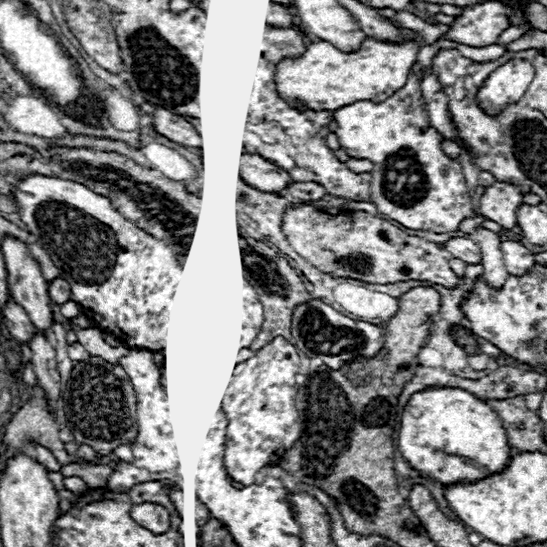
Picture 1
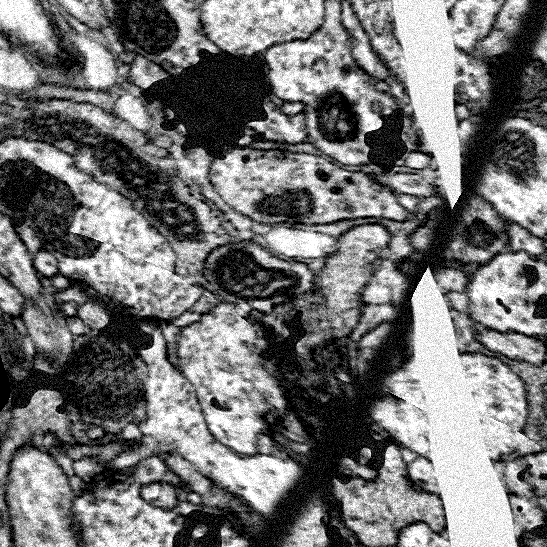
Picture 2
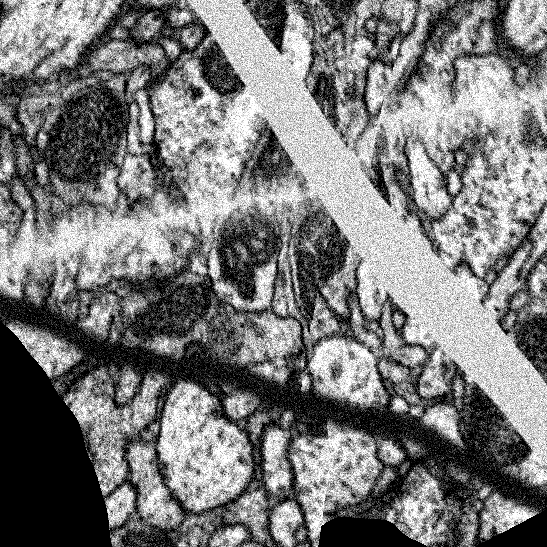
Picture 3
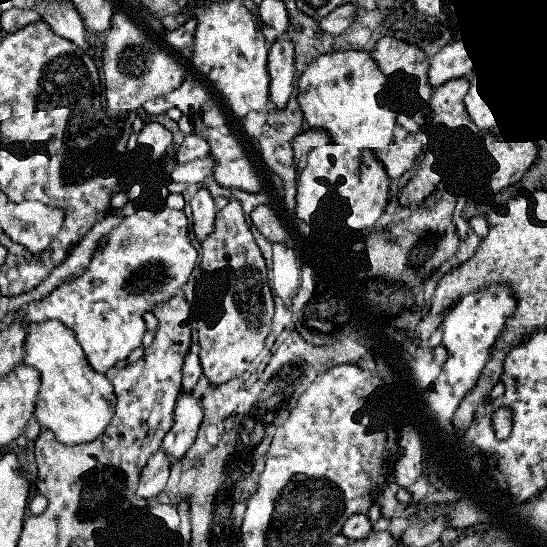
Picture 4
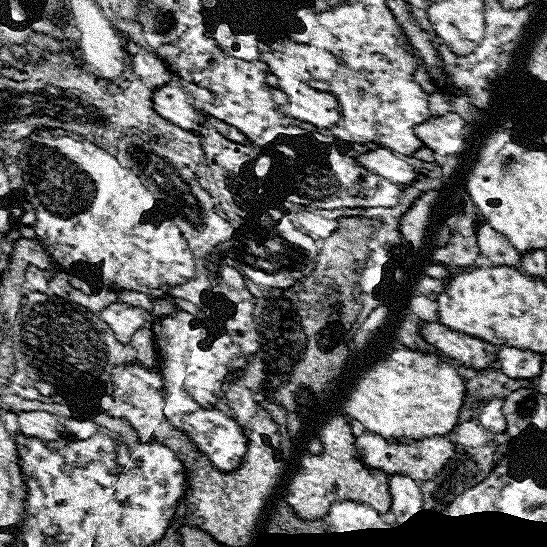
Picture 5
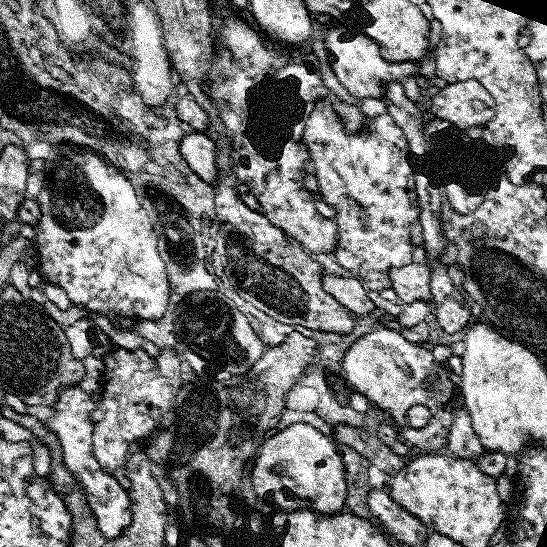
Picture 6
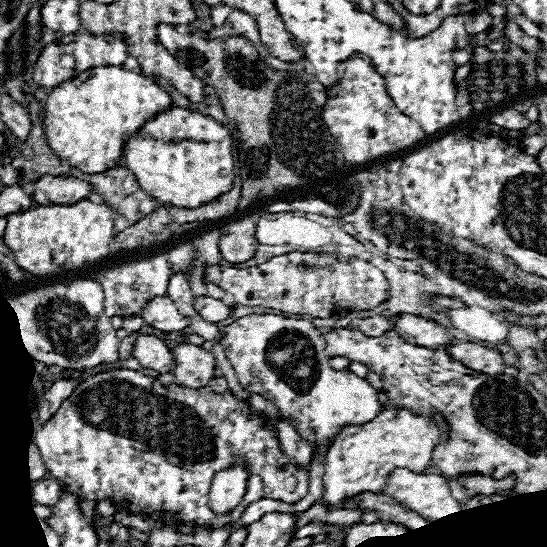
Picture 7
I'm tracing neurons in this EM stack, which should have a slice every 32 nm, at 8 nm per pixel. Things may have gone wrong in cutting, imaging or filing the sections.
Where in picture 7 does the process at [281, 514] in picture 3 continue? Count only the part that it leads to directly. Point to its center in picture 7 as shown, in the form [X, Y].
[13, 199]

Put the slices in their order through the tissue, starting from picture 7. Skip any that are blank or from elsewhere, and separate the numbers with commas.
7, 1, 2, 4, 5, 6, 3

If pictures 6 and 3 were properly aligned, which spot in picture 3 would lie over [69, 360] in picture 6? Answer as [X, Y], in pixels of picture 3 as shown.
[110, 179]

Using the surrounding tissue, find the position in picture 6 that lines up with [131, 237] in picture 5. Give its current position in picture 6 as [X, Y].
[122, 267]

